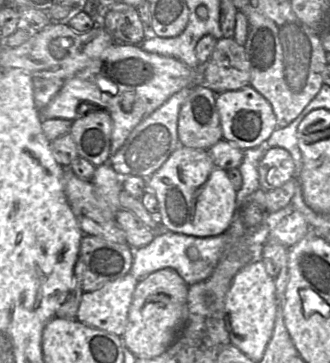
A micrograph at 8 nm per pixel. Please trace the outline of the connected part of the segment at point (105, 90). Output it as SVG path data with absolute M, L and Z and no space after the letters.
M114 43L91 65L64 81L56 96L41 110L42 120L61 118L74 121L85 114L85 107L107 111L113 121L110 157L125 143L144 119L183 88L202 83L202 67L193 69L178 59L150 53L141 45Z

